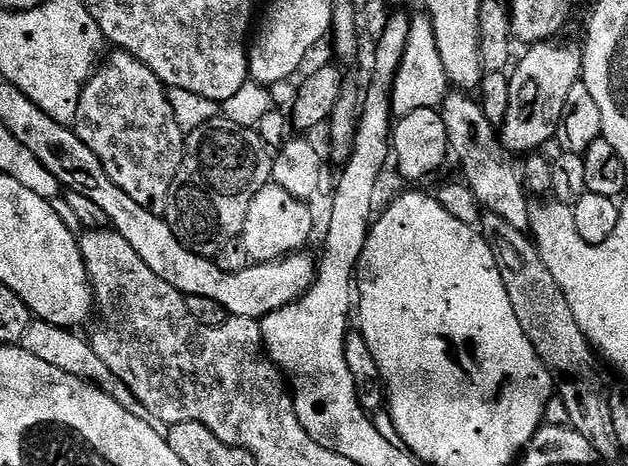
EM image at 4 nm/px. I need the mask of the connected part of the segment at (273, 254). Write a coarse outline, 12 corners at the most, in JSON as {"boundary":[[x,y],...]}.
{"boundary":[[268,183],[249,203],[241,239],[252,262],[298,253],[312,206]]}

